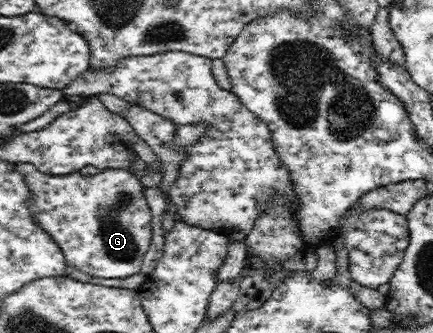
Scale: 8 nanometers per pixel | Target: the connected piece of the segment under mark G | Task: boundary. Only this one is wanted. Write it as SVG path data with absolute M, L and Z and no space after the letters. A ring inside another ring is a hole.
M16 163L17 170L29 185L34 221L60 246L66 263L99 279L121 279L141 273L143 256L152 241L152 212L144 195L140 178L122 168L99 169L97 174L50 175L38 171L31 163Z

